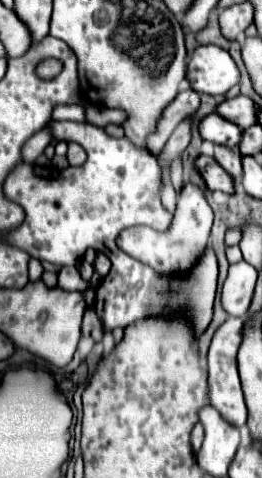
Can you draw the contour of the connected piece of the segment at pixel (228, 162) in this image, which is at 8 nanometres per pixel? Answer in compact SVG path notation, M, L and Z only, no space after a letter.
M215 145L215 161L231 175L231 179L233 179L233 183L237 185L239 181L241 181L241 177L243 177L243 169L241 169L241 157L239 155L235 155L229 147L219 147L219 145Z

